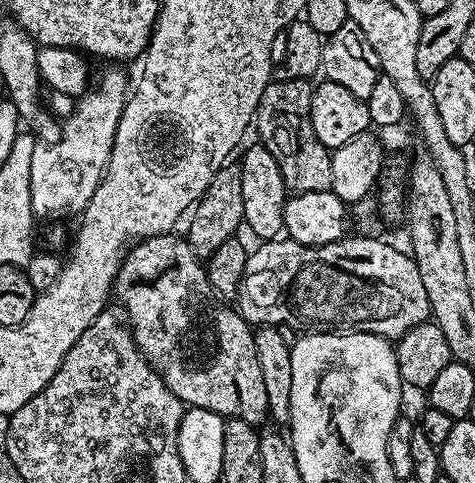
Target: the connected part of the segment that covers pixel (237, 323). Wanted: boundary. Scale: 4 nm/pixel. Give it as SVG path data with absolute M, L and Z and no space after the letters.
M168 233L138 240L123 256L123 264L115 278L114 298L119 298L123 306L122 314L131 328L137 349L184 405L209 409L223 416L224 420L240 419L262 425L268 422L269 416L252 324L246 323L234 306L219 298L207 276L204 260L186 238L179 236L178 239L177 236Z

